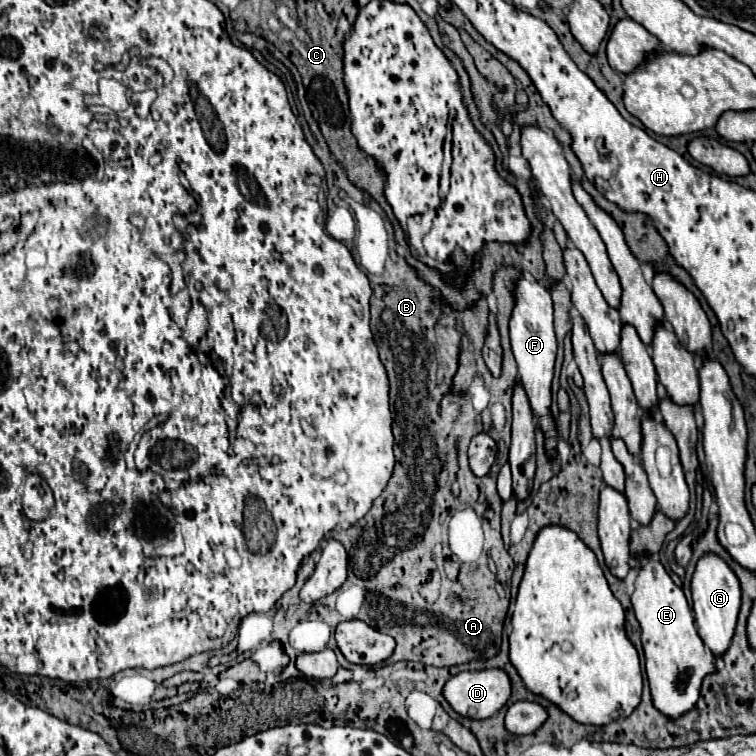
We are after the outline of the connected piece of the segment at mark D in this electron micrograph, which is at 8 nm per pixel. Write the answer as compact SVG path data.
M500 669L462 671L446 681L442 695L458 715L470 717L470 719L488 719L490 715L496 715L506 705L510 697L510 679Z

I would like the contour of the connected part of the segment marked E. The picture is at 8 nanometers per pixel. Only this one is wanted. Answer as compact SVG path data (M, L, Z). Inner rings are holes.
M646 559L642 563L642 569L636 577L636 589L632 593L632 607L642 627L642 649L646 659L646 675L650 681L652 703L668 719L678 719L678 715L686 715L686 711L694 709L700 697L702 679L708 673L716 671L714 657L710 651L706 651L696 631L694 615L688 607L684 591L674 585L660 561ZM684 673L690 673L690 677L684 687L678 687L678 677Z

